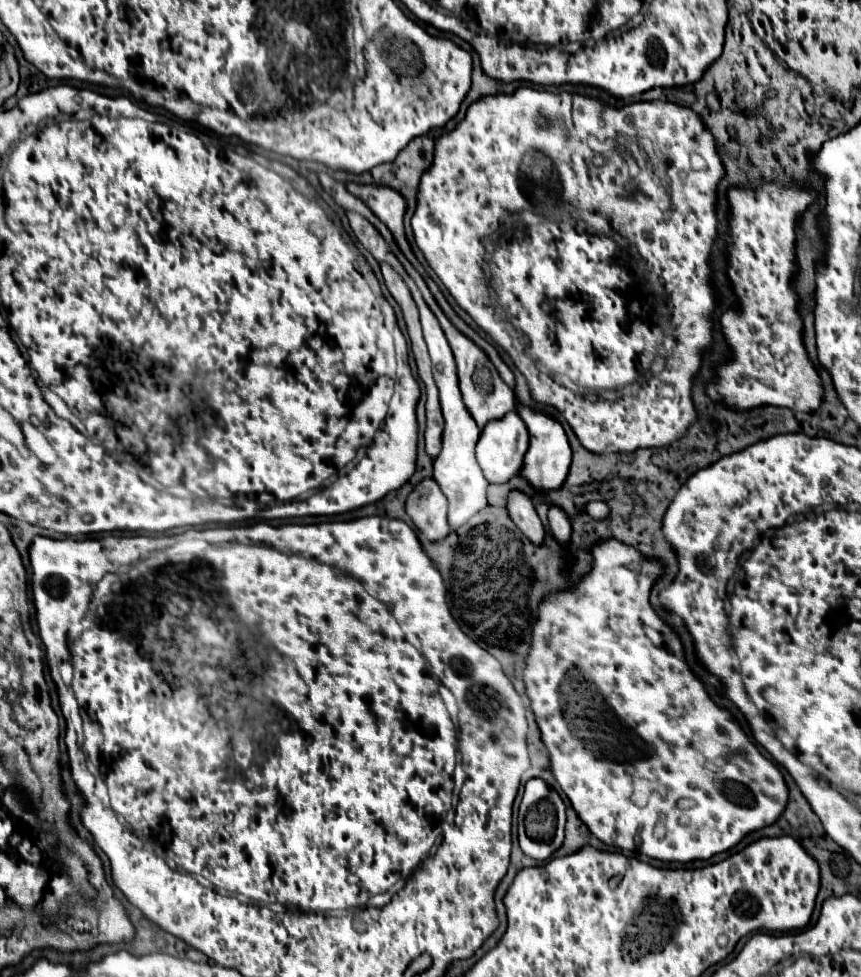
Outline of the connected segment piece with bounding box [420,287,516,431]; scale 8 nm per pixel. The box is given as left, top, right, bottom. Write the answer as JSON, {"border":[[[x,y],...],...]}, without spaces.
{"border":[[[420,289],[420,293],[424,295],[428,307],[434,311],[436,319],[440,321],[440,327],[450,343],[450,349],[454,353],[454,359],[456,359],[456,367],[458,367],[458,387],[460,387],[460,393],[462,393],[462,401],[468,409],[468,413],[472,415],[472,419],[476,421],[478,429],[482,431],[486,427],[488,421],[492,419],[502,419],[502,415],[510,413],[512,409],[516,409],[516,403],[514,403],[514,391],[510,387],[506,387],[506,383],[502,383],[498,371],[494,371],[494,365],[490,363],[490,359],[486,359],[486,355],[482,351],[478,351],[478,347],[474,347],[474,343],[470,339],[466,339],[462,333],[458,333],[454,329],[454,325],[446,319],[446,315],[442,313],[442,309],[436,305],[436,301],[432,299],[430,291],[428,289]]]}

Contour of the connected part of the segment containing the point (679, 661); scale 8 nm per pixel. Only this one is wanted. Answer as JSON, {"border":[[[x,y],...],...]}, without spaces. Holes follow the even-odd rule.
{"border":[[[616,539],[598,543],[596,547],[592,547],[592,555],[594,555],[594,567],[592,567],[590,575],[582,583],[576,585],[576,589],[566,591],[566,593],[548,595],[542,601],[542,607],[538,611],[538,621],[534,623],[534,629],[532,629],[530,655],[526,659],[526,671],[524,671],[526,693],[532,701],[532,711],[536,715],[536,723],[540,727],[542,741],[550,753],[552,773],[554,773],[558,785],[562,787],[562,791],[566,793],[566,797],[570,799],[572,807],[578,811],[578,817],[586,825],[590,825],[592,835],[596,835],[606,845],[614,845],[614,847],[620,847],[626,851],[640,851],[646,857],[660,859],[660,861],[680,861],[680,863],[688,863],[694,859],[708,859],[716,853],[728,851],[730,847],[738,845],[746,833],[766,827],[780,817],[780,813],[784,811],[786,801],[788,801],[788,789],[786,789],[784,777],[776,769],[776,765],[770,759],[766,759],[758,751],[758,747],[744,735],[744,731],[732,719],[732,715],[726,709],[720,709],[708,697],[704,685],[688,669],[678,637],[650,607],[650,601],[648,601],[650,589],[652,589],[654,581],[658,579],[658,575],[662,573],[662,567],[658,563],[648,561],[642,555],[638,555],[638,551],[634,551],[634,547],[626,547],[626,545],[618,543]],[[646,627],[654,627],[656,631],[662,633],[663,646],[654,645],[646,637],[646,631],[644,631]]]}

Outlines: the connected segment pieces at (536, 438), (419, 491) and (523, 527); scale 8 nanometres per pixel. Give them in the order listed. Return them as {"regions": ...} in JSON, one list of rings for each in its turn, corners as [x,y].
{"regions":[[[[518,405],[518,415],[524,419],[528,433],[530,433],[530,447],[526,451],[520,475],[532,485],[532,489],[536,489],[540,493],[562,489],[568,469],[570,469],[570,461],[572,461],[572,451],[570,451],[570,445],[568,445],[562,425],[556,419],[552,419],[540,411],[522,407],[522,405]]],[[[432,477],[422,479],[408,495],[406,513],[428,541],[436,543],[448,537],[450,527],[446,523],[446,497]]],[[[510,493],[508,497],[508,513],[516,527],[530,539],[532,545],[540,547],[544,543],[546,531],[532,507],[532,501],[522,493]]]]}

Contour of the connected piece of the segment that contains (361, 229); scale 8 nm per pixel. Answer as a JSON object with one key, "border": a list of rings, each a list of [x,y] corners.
{"border":[[[346,213],[348,215],[348,223],[356,235],[356,239],[364,245],[364,249],[368,249],[372,253],[372,257],[378,263],[390,263],[394,261],[394,253],[388,249],[386,241],[380,237],[380,233],[358,213]]]}

